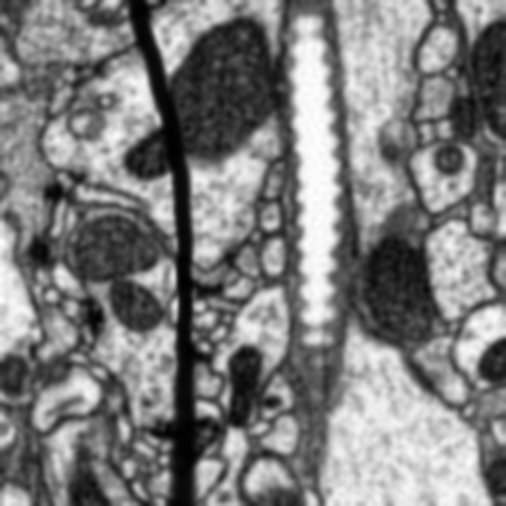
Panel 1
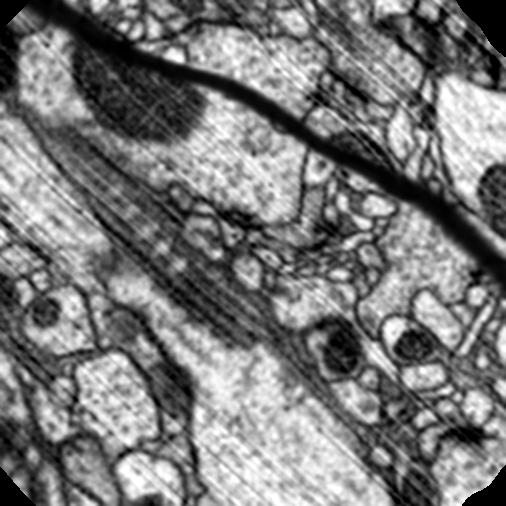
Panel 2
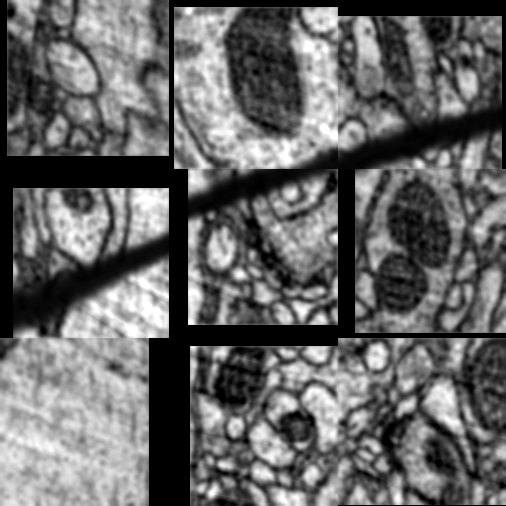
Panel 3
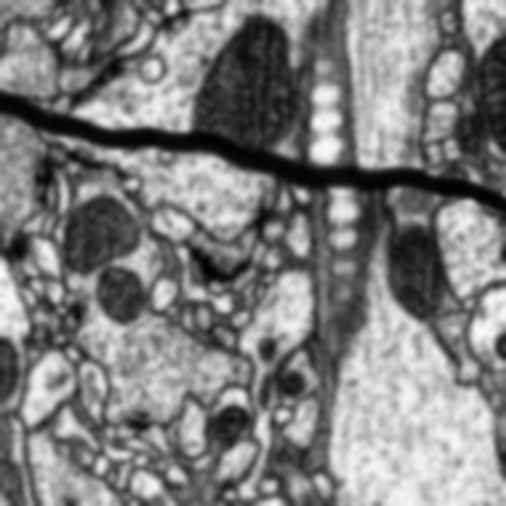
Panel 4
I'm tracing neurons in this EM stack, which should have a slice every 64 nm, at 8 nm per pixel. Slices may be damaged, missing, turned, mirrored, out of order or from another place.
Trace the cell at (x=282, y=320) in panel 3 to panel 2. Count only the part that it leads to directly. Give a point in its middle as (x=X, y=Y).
(x=340, y=274)

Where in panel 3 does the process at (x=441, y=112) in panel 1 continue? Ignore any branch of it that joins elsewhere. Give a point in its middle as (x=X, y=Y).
(x=80, y=112)

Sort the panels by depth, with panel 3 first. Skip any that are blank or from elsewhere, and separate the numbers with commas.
3, 2, 4, 1

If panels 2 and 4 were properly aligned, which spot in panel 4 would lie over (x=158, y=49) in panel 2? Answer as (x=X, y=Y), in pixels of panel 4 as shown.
(x=155, y=53)

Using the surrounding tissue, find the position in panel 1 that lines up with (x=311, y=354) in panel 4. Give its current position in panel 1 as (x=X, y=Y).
(x=289, y=370)

